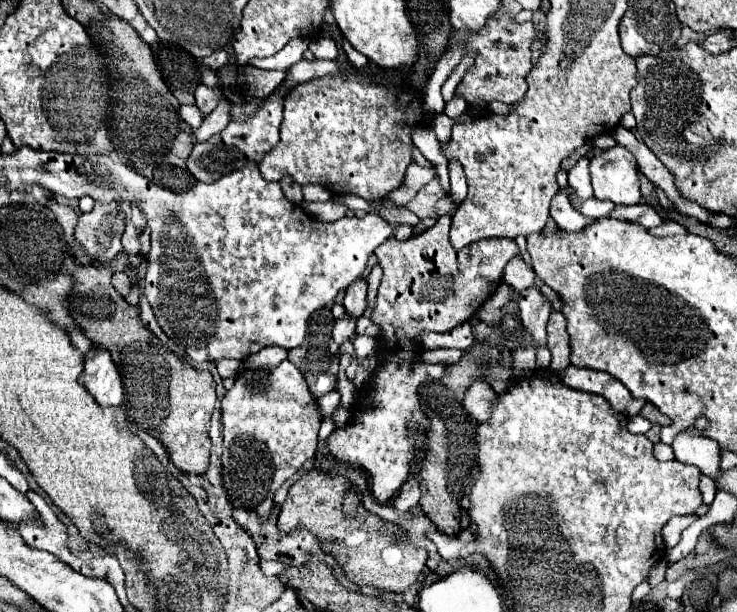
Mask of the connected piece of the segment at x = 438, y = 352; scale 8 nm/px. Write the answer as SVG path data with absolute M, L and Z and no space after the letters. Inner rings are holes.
M433 349L433 351L425 351L423 359L427 363L445 363L445 365L453 365L463 357L463 351L459 349Z

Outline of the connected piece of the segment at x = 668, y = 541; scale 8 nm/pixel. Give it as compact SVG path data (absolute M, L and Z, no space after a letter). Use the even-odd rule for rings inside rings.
M679 515L679 517L669 519L669 523L665 523L665 527L661 531L661 535L665 539L665 545L675 547L679 543L679 539L681 539L683 529L687 529L693 523L693 519L695 519L695 515Z

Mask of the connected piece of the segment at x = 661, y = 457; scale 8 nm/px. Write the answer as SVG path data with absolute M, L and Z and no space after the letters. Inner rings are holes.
M658 442L654 445L654 455L659 461L674 460L672 447L663 442Z

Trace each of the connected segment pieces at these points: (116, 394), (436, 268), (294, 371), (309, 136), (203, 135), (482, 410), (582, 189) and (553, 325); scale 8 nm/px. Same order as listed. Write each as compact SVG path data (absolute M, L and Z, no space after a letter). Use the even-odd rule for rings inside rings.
M91 349L83 363L83 375L79 383L93 395L101 407L117 407L123 401L123 385L119 371L107 351Z
M443 215L437 219L433 227L409 237L407 241L387 239L383 245L377 247L375 255L383 267L383 279L379 285L377 307L371 315L371 321L380 327L381 343L377 348L377 355L381 359L381 367L371 375L367 387L363 389L363 395L367 397L357 397L349 425L345 429L333 431L327 439L329 455L335 457L335 461L365 471L371 485L371 493L375 501L381 505L389 503L409 477L411 463L417 455L417 439L413 439L413 431L429 431L429 419L425 417L419 401L419 387L429 379L441 379L445 375L445 365L423 363L423 349L417 349L419 335L423 331L445 333L469 321L481 309L485 299L489 299L493 291L499 287L507 261L519 253L517 243L507 238L483 239L463 247L461 251L453 251L453 245L449 243L449 225L451 215Z
M281 361L277 367L269 369L245 369L237 375L235 385L225 393L221 401L221 423L223 423L223 485L227 489L229 501L237 509L257 511L261 507L273 509L275 491L291 479L307 459L317 451L317 433L321 425L321 415L317 403L301 375L301 371L289 363Z
M357 69L318 77L315 81L295 85L287 93L281 139L261 159L259 171L267 181L279 181L281 177L291 175L299 185L325 185L333 195L343 195L335 199L353 211L363 209L373 213L377 205L405 205L437 175L433 167L413 167L411 163L411 131L417 125L431 125L431 119L431 115L421 111L421 97L407 91L399 93L385 89Z
M223 99L207 117L205 123L201 123L201 127L197 127L197 131L193 131L193 139L195 141L207 141L211 135L219 133L227 123L229 123L229 109L231 103L227 99Z
M473 381L473 385L469 387L469 391L465 393L465 401L463 407L479 421L485 423L485 419L489 419L489 411L493 407L493 403L497 401L497 393L483 381Z
M579 159L577 165L567 173L569 177L569 189L571 189L571 205L573 209L581 209L581 203L593 197L593 189L590 182L589 159Z
M551 311L547 321L547 347L553 355L551 369L561 373L569 365L569 337L565 333L565 317L559 311Z

